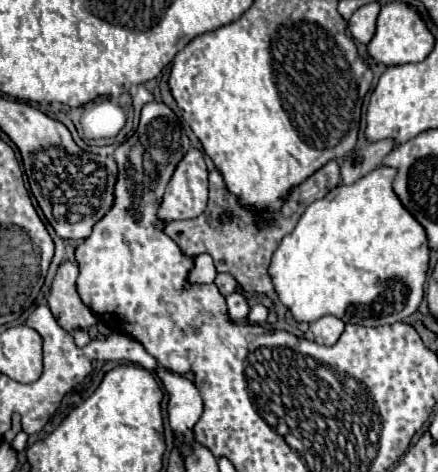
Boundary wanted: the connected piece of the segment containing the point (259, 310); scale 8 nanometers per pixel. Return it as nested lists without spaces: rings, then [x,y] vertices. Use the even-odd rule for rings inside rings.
[[[255,304],[253,308],[251,308],[251,312],[249,312],[249,316],[247,316],[247,320],[251,320],[251,322],[257,322],[257,324],[261,324],[261,322],[267,322],[267,318],[269,318],[269,308],[265,306],[265,304]]]

